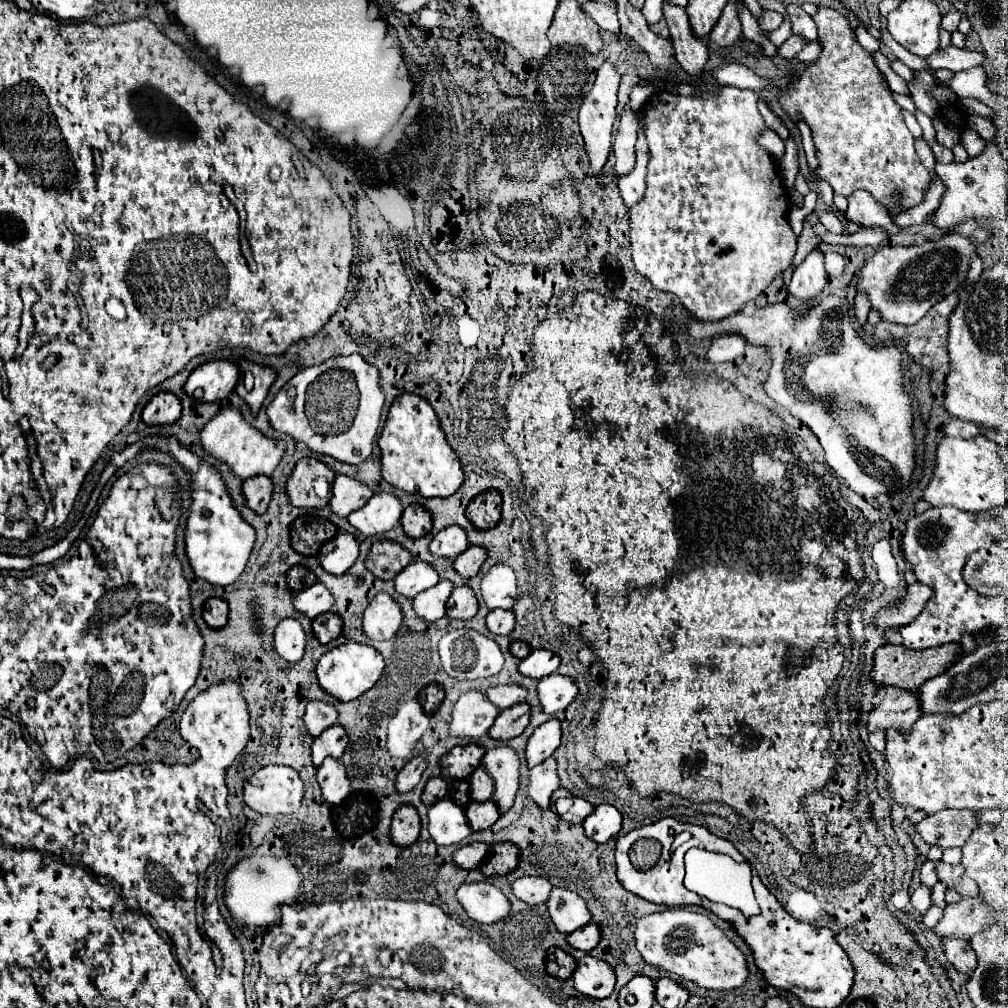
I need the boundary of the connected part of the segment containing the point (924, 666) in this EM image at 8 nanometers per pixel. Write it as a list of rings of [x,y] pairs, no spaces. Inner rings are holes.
[[[947,643],[945,647],[931,647],[929,651],[909,651],[903,645],[881,645],[875,651],[873,659],[873,669],[871,669],[871,679],[877,687],[899,687],[907,691],[917,691],[927,679],[933,679],[947,671],[953,661],[959,661],[963,657],[959,643]]]

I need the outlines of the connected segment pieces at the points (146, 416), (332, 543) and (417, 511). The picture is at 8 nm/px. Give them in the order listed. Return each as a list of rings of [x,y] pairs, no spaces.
[[[157,393],[141,413],[145,425],[171,425],[181,417],[181,403],[173,393]]]
[[[337,533],[319,549],[319,565],[331,575],[343,575],[357,559],[359,543],[351,533]]]
[[[409,505],[405,507],[403,515],[401,515],[401,525],[407,537],[423,537],[431,531],[431,519],[429,515],[425,515],[425,509],[421,509],[421,505]]]

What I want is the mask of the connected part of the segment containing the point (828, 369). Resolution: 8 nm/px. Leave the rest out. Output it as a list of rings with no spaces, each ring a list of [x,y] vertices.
[[[833,295],[825,297],[821,305],[807,311],[805,317],[797,317],[793,309],[785,303],[761,307],[747,315],[737,311],[719,321],[703,321],[697,317],[685,319],[689,335],[695,339],[715,337],[715,335],[741,335],[747,343],[763,345],[773,355],[773,371],[765,383],[767,395],[779,405],[787,407],[793,417],[805,423],[813,435],[819,439],[827,465],[863,497],[871,499],[881,493],[893,495],[911,485],[911,475],[915,467],[915,443],[911,433],[911,397],[903,389],[901,375],[901,351],[891,347],[869,347],[863,337],[853,327],[849,315],[849,305],[845,299]]]

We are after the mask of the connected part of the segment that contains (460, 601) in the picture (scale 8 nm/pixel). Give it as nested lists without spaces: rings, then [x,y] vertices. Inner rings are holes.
[[[469,585],[457,587],[453,589],[451,597],[447,599],[447,615],[451,619],[461,619],[461,621],[469,621],[475,613],[477,613],[477,599],[475,593],[471,591]]]

